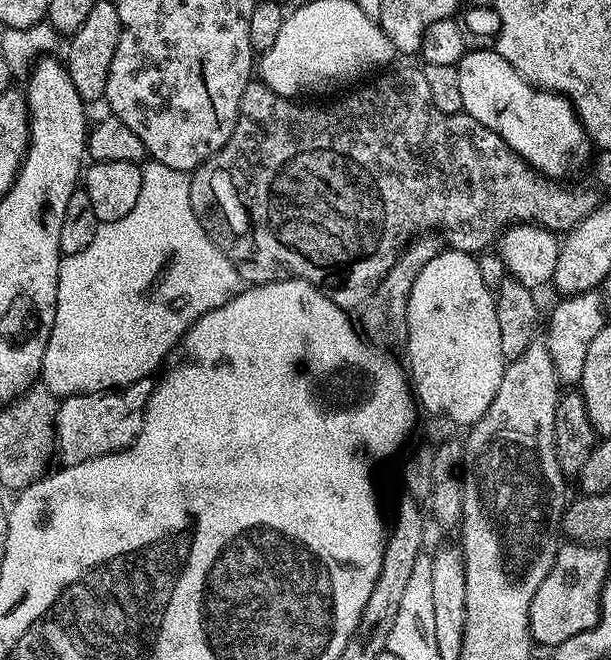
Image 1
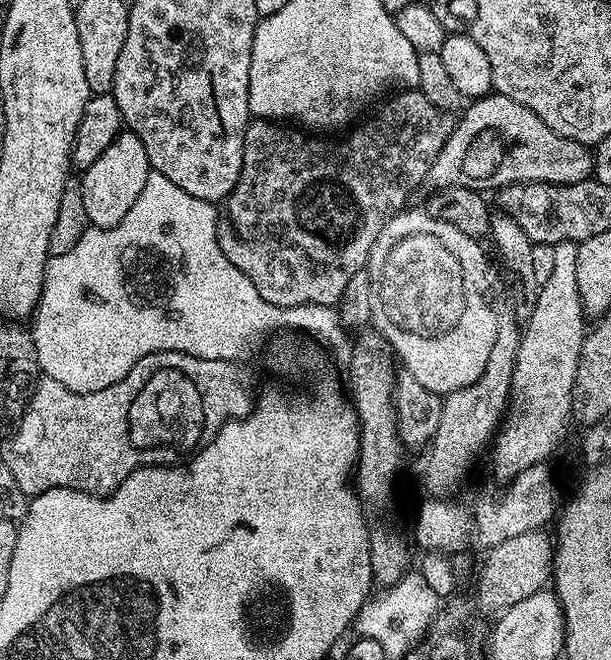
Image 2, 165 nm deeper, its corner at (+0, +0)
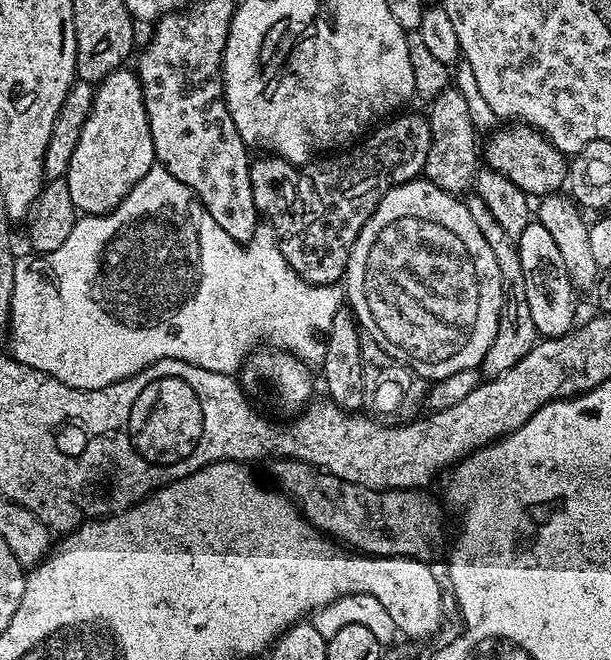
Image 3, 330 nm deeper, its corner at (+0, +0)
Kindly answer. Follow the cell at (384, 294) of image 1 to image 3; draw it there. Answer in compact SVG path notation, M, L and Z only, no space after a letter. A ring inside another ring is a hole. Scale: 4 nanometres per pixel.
M449 88L436 96L429 103L428 108L430 110L427 109L426 115L430 126L431 142L424 163L423 177L452 195L463 195L473 187L480 166L478 144L476 148L478 130L471 120L466 101L455 88Z

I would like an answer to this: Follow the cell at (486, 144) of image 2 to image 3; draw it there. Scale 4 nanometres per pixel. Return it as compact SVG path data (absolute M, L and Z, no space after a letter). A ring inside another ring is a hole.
M512 122L509 128L497 127L491 133L488 145L482 148L482 160L487 167L510 178L532 198L543 198L559 193L568 179L569 161L565 153L557 150L536 128L523 122Z

